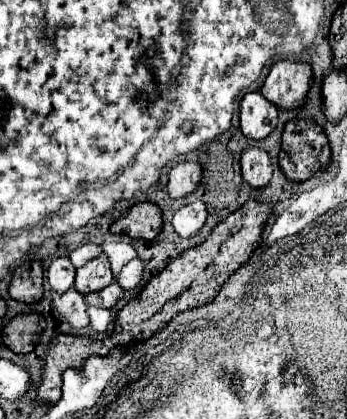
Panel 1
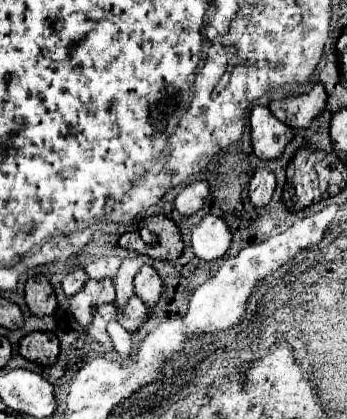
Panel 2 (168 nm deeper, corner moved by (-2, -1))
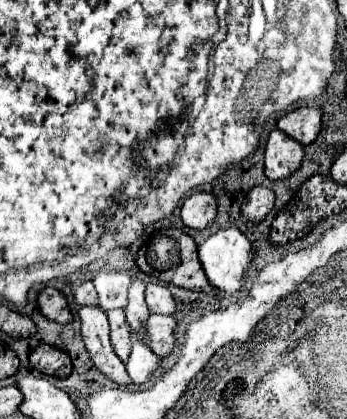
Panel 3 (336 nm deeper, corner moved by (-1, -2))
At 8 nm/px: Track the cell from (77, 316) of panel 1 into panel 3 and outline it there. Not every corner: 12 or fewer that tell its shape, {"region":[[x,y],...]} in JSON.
{"region":[[124,311],[108,313],[114,353],[130,355],[130,327]]}

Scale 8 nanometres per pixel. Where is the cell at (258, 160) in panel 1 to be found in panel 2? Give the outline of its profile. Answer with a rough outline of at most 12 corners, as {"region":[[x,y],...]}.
{"region":[[257,170],[249,182],[249,200],[261,208],[269,204],[275,176]]}

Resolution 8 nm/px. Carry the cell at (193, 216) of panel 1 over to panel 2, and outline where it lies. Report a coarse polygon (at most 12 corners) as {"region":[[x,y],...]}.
{"region":[[205,216],[191,236],[203,262],[225,256],[233,234],[217,216]]}

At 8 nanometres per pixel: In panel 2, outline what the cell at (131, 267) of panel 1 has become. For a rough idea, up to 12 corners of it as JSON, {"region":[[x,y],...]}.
{"region":[[143,266],[135,276],[135,294],[155,306],[163,292],[157,270]]}

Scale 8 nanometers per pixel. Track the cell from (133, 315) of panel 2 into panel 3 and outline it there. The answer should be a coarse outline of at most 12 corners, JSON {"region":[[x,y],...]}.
{"region":[[150,313],[136,331],[156,355],[174,347],[176,319]]}

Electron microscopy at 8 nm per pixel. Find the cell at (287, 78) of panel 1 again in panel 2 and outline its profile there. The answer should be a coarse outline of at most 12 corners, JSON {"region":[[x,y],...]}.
{"region":[[321,84],[275,100],[271,114],[291,128],[309,128],[325,110]]}

